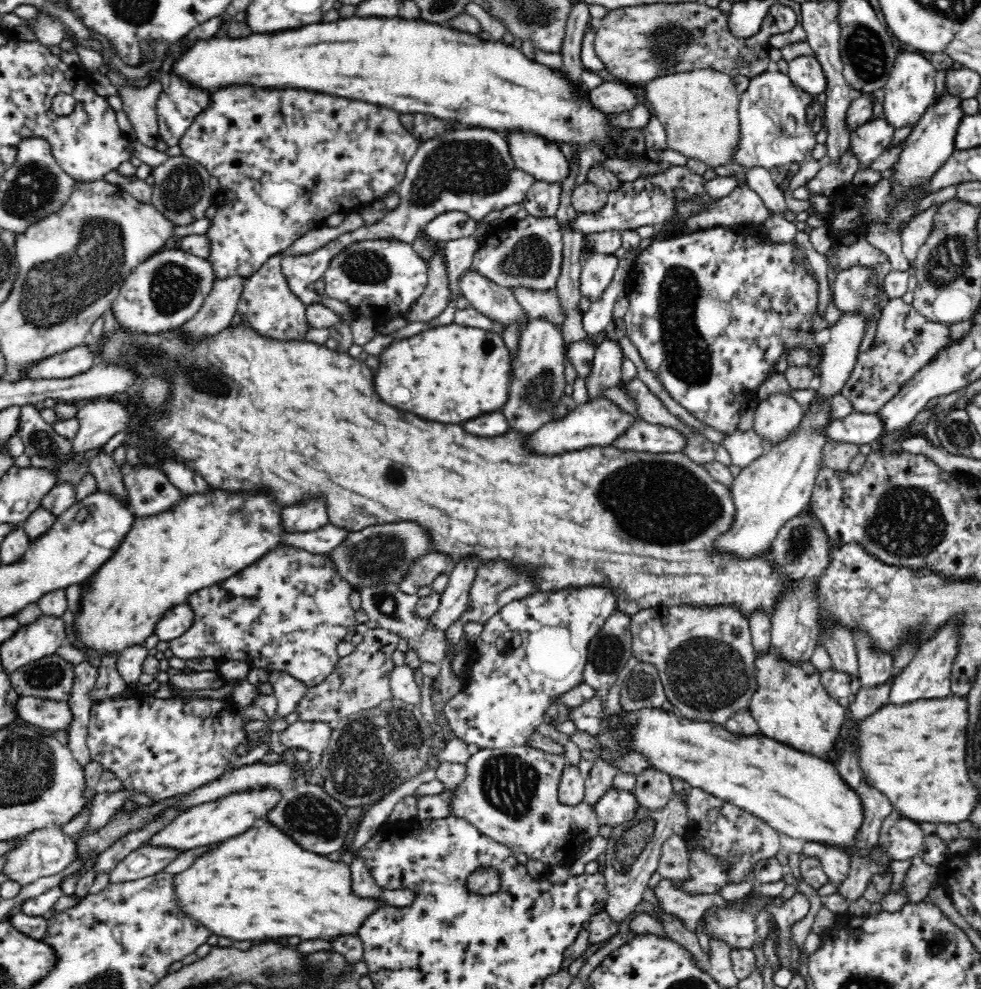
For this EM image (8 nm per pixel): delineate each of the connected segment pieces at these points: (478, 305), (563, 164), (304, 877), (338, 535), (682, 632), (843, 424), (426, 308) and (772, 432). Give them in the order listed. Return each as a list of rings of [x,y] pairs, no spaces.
[[[470,268],[460,277],[459,287],[471,306],[488,318],[502,323],[504,329],[510,324],[521,324],[522,334],[526,324],[530,322],[512,290],[494,283]]]
[[[510,131],[504,135],[509,153],[515,165],[524,172],[531,174],[536,181],[544,183],[560,183],[569,175],[569,161],[560,151],[556,143],[544,139],[534,133],[525,133],[524,131]]]
[[[268,821],[259,822],[256,826],[250,827],[246,832],[226,839],[221,843],[212,846],[211,850],[196,858],[193,864],[185,871],[174,876],[174,887],[176,887],[176,897],[182,912],[193,918],[196,922],[205,926],[211,934],[226,936],[232,940],[286,940],[286,936],[300,936],[301,940],[332,940],[342,934],[356,934],[358,928],[362,926],[364,918],[369,917],[380,905],[384,905],[383,900],[379,898],[356,898],[350,892],[350,866],[342,861],[331,861],[326,855],[304,850],[299,844],[296,844],[280,828],[268,823]]]
[[[328,524],[315,531],[288,532],[280,538],[280,544],[306,550],[312,554],[326,555],[329,558],[329,552],[337,547],[347,534],[348,531],[345,528]]]
[[[680,603],[679,605],[659,605],[658,607],[647,608],[633,614],[631,620],[632,652],[638,662],[652,663],[658,668],[659,676],[667,697],[667,700],[674,705],[683,718],[694,721],[714,721],[714,723],[725,724],[732,716],[735,716],[744,709],[747,709],[752,700],[758,683],[756,683],[756,673],[754,673],[755,652],[749,629],[749,620],[742,615],[742,609],[738,605],[693,605],[692,603]]]
[[[852,412],[848,416],[838,419],[830,419],[823,428],[823,434],[828,441],[832,442],[848,442],[850,444],[873,444],[878,442],[878,438],[885,433],[881,418],[874,414],[862,414],[860,412]]]
[[[438,252],[430,259],[427,268],[427,285],[424,292],[411,306],[404,319],[420,324],[430,323],[440,312],[446,310],[450,302],[450,287],[448,287],[447,264],[444,254]]]
[[[773,393],[762,400],[755,409],[754,431],[762,435],[770,446],[786,440],[786,436],[798,427],[804,416],[802,407],[791,395]]]

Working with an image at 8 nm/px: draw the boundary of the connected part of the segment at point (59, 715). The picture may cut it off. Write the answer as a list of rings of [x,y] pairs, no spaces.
[[[22,696],[17,704],[18,720],[51,735],[69,732],[72,710],[68,702]]]

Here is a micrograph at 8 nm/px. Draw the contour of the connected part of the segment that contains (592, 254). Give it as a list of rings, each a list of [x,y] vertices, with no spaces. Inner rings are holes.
[[[586,250],[580,256],[582,266],[579,276],[579,289],[590,302],[600,298],[605,288],[612,282],[619,268],[619,259],[615,254],[603,254],[594,250]]]

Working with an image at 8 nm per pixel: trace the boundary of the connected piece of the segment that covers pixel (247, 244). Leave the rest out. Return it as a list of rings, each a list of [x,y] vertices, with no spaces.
[[[234,84],[224,86],[211,93],[210,106],[200,112],[186,134],[178,142],[182,154],[200,163],[210,176],[218,178],[220,183],[219,191],[214,195],[212,203],[215,204],[216,215],[212,227],[205,236],[210,238],[211,254],[207,259],[214,268],[216,279],[242,276],[244,278],[255,274],[272,256],[281,255],[287,248],[322,224],[332,214],[349,214],[358,208],[384,199],[391,192],[396,190],[402,182],[407,169],[407,164],[418,147],[420,141],[400,122],[400,113],[394,109],[381,107],[364,102],[363,100],[352,100],[342,96],[334,96],[325,92],[314,90],[302,90],[301,88],[252,88],[247,84]]]

